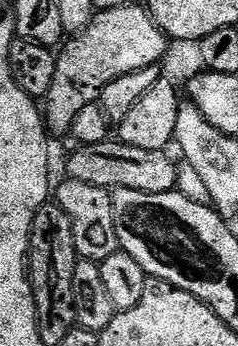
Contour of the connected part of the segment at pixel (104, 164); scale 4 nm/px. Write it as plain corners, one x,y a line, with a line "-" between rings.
110,139
94,145
74,148
69,157
68,176
74,181
82,181
100,189
130,189
144,193
172,193
177,189
178,166
165,151
143,151
140,147
125,145

